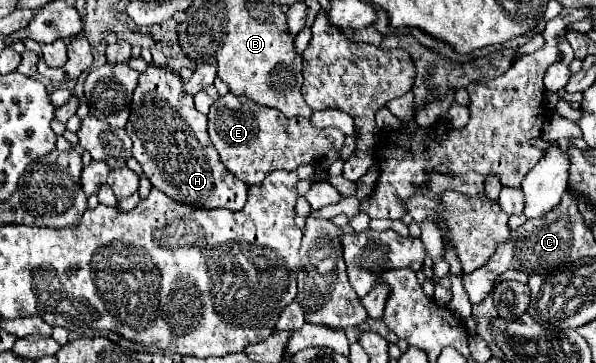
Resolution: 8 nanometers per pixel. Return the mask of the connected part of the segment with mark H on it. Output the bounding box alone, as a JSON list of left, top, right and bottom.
[126,63,248,211]

